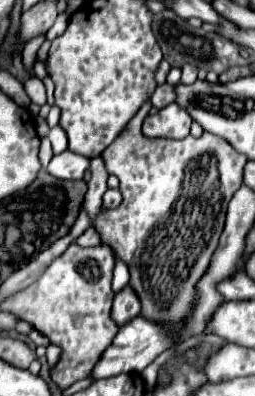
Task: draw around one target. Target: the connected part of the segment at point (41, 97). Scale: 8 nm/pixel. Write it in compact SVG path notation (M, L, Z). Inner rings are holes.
M29 78L29 80L25 82L25 90L27 90L29 98L31 98L35 104L43 106L43 104L47 102L47 100L45 100L45 86L43 86L41 80L37 80L37 78Z

